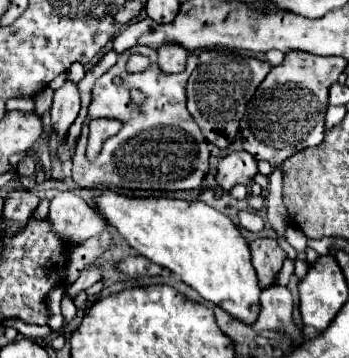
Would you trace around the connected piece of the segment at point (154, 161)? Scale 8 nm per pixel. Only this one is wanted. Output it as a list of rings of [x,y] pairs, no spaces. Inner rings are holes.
[[[133,47],[127,53],[121,53],[117,63],[103,77],[99,77],[93,87],[93,97],[87,119],[83,123],[83,133],[73,153],[75,185],[81,189],[129,189],[129,191],[197,189],[209,167],[209,145],[185,105],[185,85],[195,67],[197,67],[197,57],[191,55],[187,59],[187,67],[183,73],[165,75],[157,67],[155,49]],[[133,53],[149,57],[151,65],[141,73],[127,73],[125,63]],[[113,77],[121,77],[123,83],[115,85]],[[131,89],[139,89],[145,95],[145,101],[141,105],[133,105],[131,101],[127,101]],[[95,117],[119,119],[123,127],[115,137],[109,137],[103,143],[103,149],[97,155],[97,159],[89,161],[85,157],[87,137],[89,137],[87,123]]]

